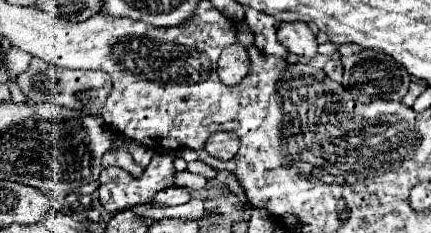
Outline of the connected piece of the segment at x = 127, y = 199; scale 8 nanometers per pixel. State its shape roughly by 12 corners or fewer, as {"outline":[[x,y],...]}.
{"outline":[[154,152],[133,179],[119,167],[99,177],[101,203],[109,213],[149,203],[173,185],[173,155]]}

